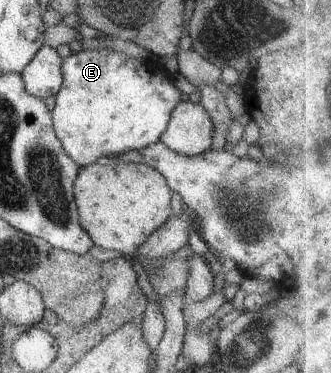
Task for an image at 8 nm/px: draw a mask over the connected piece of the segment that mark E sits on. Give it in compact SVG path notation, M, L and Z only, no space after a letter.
M117 50L81 51L63 59L63 82L52 109L53 128L64 151L80 166L100 158L116 158L124 152L139 150L159 142L167 128L172 110L180 101L180 90L164 73L146 68L144 61Z

